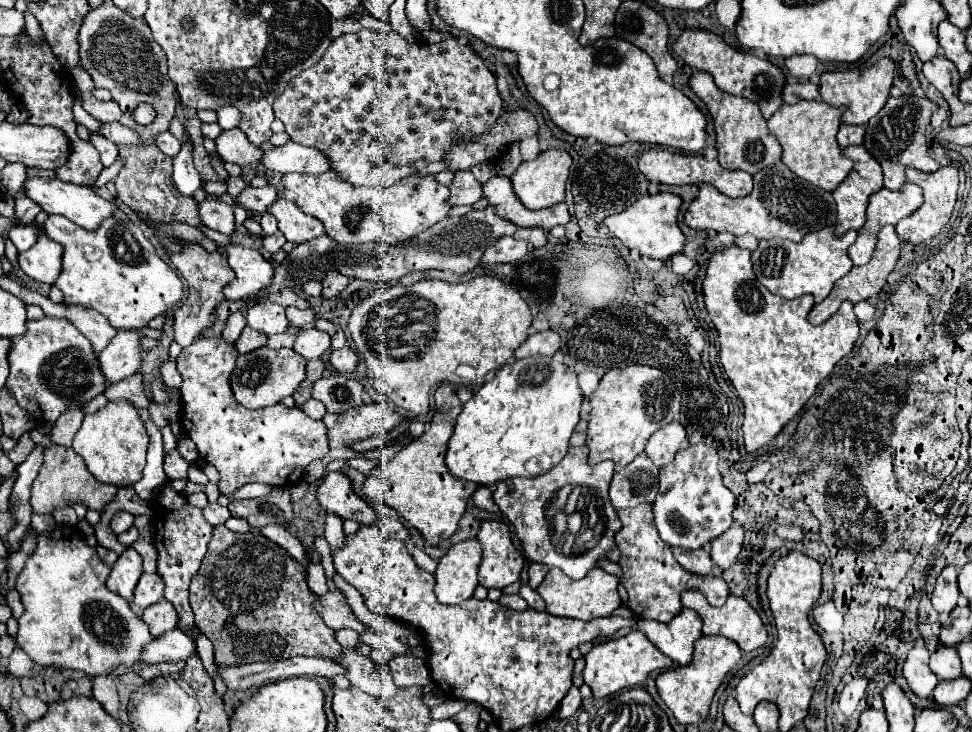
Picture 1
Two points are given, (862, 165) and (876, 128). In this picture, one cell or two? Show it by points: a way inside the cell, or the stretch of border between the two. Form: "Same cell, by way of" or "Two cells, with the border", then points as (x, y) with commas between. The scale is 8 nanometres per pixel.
Two cells, with the border (863, 145), (865, 150), (881, 165), (884, 187)

